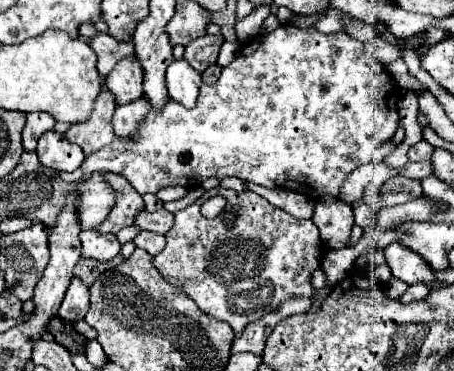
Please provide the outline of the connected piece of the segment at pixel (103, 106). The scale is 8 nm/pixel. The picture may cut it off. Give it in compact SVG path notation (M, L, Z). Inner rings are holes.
M102 89L96 103L94 111L90 115L90 121L70 125L70 129L64 133L70 143L76 143L84 149L86 155L110 145L116 137L112 131L112 115L114 115L116 103L114 97L110 95L108 89Z

